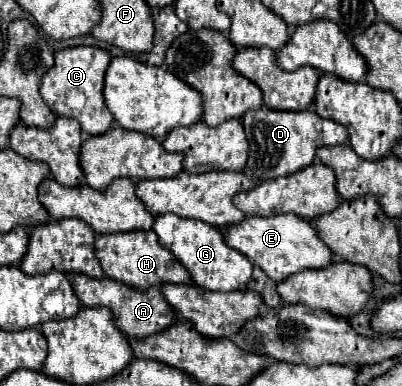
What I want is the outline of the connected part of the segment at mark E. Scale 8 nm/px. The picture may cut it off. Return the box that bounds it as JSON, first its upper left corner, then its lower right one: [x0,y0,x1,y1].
[226,213,332,283]

